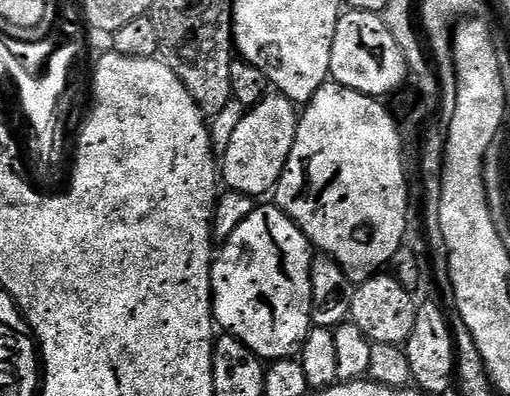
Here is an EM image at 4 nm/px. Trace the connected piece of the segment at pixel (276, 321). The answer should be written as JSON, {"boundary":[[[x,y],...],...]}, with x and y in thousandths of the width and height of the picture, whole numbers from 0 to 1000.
{"boundary":[[[514,518],[500,520],[498,535],[482,551],[478,568],[471,568],[471,578],[463,578],[463,588],[455,588],[455,598],[447,598],[447,609],[433,616],[431,631],[425,636],[420,657],[420,677],[412,684],[412,717],[416,720],[416,740],[420,742],[422,818],[425,818],[433,833],[437,826],[437,831],[443,833],[437,838],[441,838],[445,848],[469,856],[478,874],[486,881],[494,881],[494,891],[502,891],[508,907],[516,912],[575,907],[590,889],[596,861],[604,851],[604,841],[612,823],[608,793],[616,778],[612,770],[612,710],[608,707],[612,616],[588,576],[582,573],[545,520],[527,520],[529,523],[514,523]]]}

